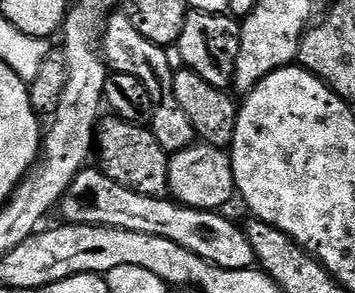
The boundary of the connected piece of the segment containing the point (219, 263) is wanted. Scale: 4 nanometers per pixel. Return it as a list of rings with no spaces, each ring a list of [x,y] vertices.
[[[84,168],[79,175],[71,181],[71,186],[63,193],[63,200],[59,203],[57,207],[58,213],[63,213],[62,221],[64,223],[73,226],[112,226],[113,228],[125,228],[129,232],[145,232],[149,236],[165,236],[165,240],[173,240],[173,244],[181,244],[185,248],[189,248],[189,252],[193,252],[197,256],[201,256],[207,262],[212,262],[217,268],[229,268],[230,270],[249,270],[256,265],[255,253],[251,247],[250,240],[247,239],[244,227],[234,226],[229,219],[226,218],[226,213],[216,212],[213,210],[194,210],[188,206],[181,206],[178,202],[172,200],[167,196],[160,196],[154,198],[153,196],[145,196],[144,194],[138,194],[136,190],[130,190],[125,188],[121,184],[117,184],[113,180],[109,180],[109,176],[105,176],[102,170],[98,168]]]

